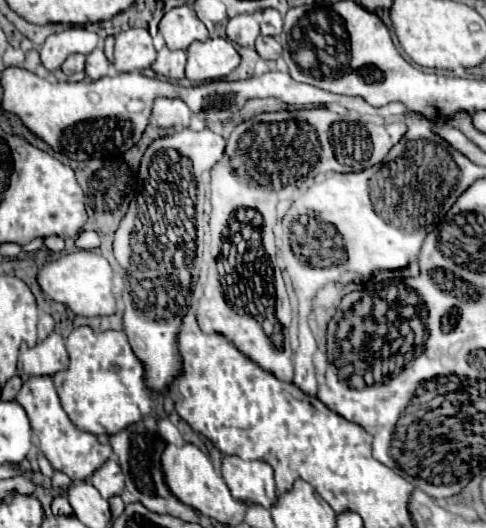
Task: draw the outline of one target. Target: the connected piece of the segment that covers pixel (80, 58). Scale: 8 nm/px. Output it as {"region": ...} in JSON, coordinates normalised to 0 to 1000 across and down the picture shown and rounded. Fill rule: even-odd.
{"region":[[[150,100],[150,104],[142,104],[142,108],[134,112],[134,119],[126,123],[126,134],[130,134],[134,142],[150,142],[150,138],[171,134],[171,127],[175,127],[175,104]]]}

